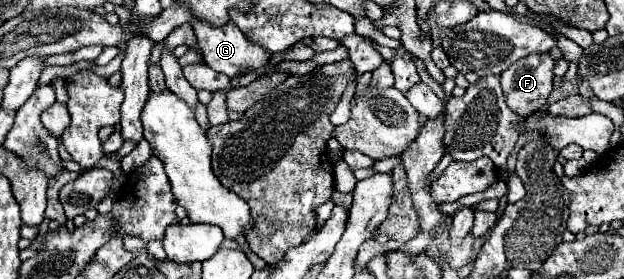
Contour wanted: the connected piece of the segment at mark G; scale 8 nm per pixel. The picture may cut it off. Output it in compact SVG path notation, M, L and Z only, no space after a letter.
M194 19L192 27L194 27L194 35L198 39L198 47L202 49L204 61L208 63L208 67L212 67L218 73L228 75L230 79L234 79L238 75L244 75L244 73L260 71L270 63L272 53L266 51L264 47L248 41L248 37L232 21L228 25L224 25L224 27L210 27L208 23Z

